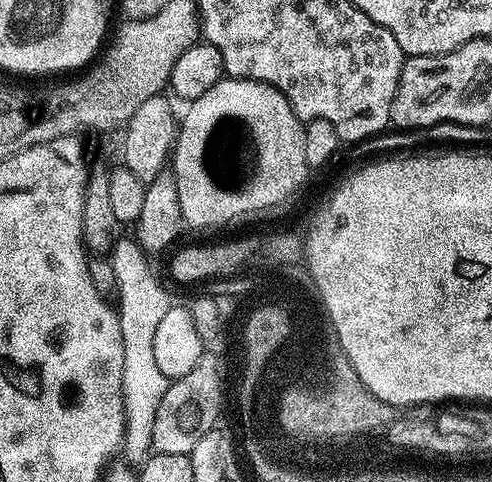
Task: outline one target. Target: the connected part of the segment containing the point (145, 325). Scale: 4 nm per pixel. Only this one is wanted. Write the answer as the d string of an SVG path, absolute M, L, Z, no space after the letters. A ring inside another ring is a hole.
M132 237L117 238L110 256L116 278L116 291L118 296L120 295L120 303L118 302L122 329L120 397L124 410L122 455L132 465L143 464L152 451L154 413L158 413L158 401L162 401L170 382L162 373L162 369L158 369L154 358L154 332L158 329L158 321L162 321L162 317L167 313L170 300L167 289L156 280L151 265L144 258L146 258L144 248Z

